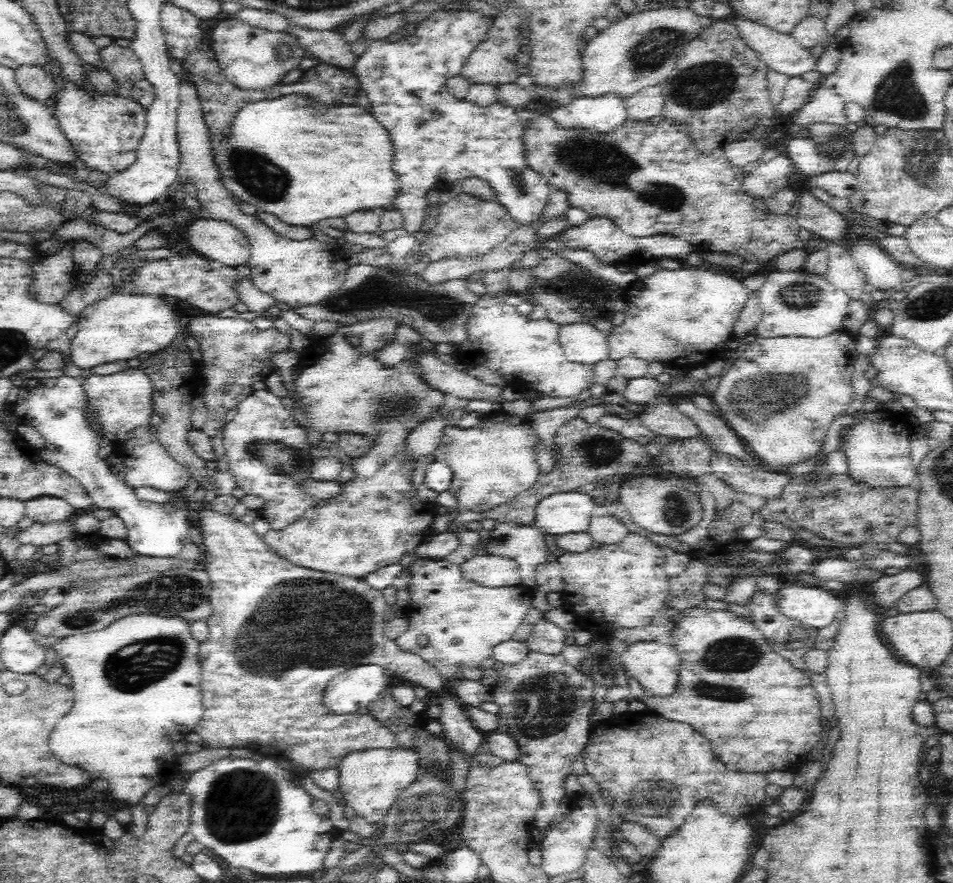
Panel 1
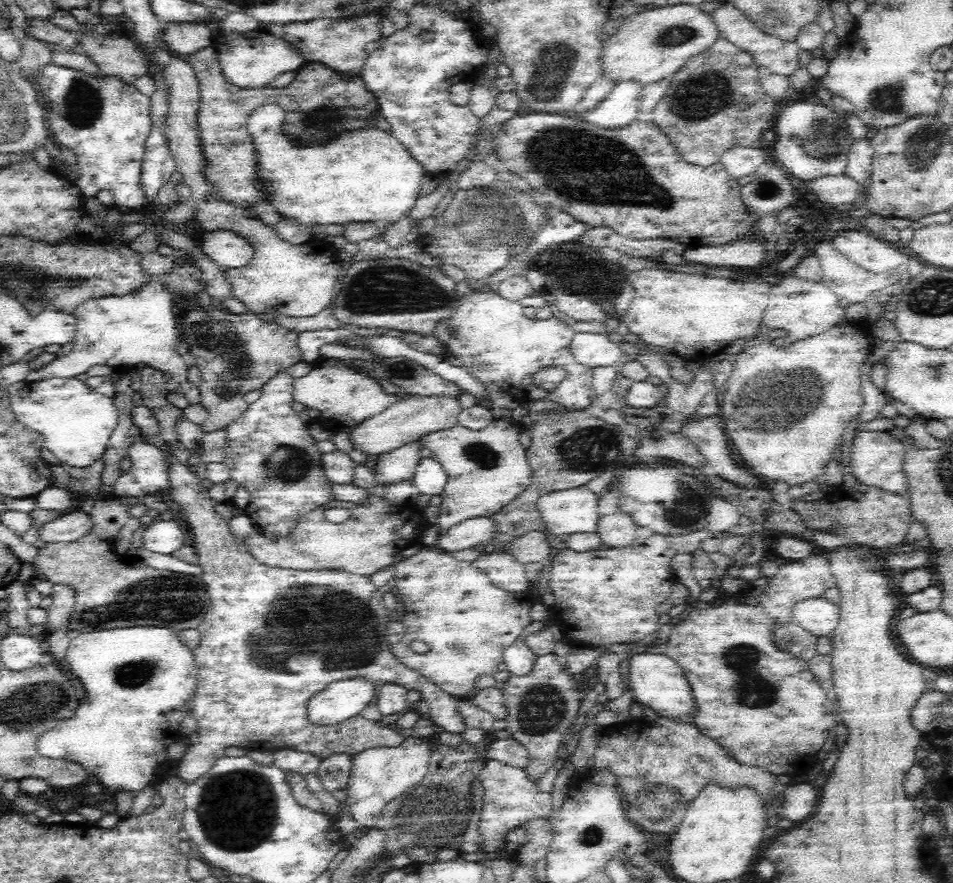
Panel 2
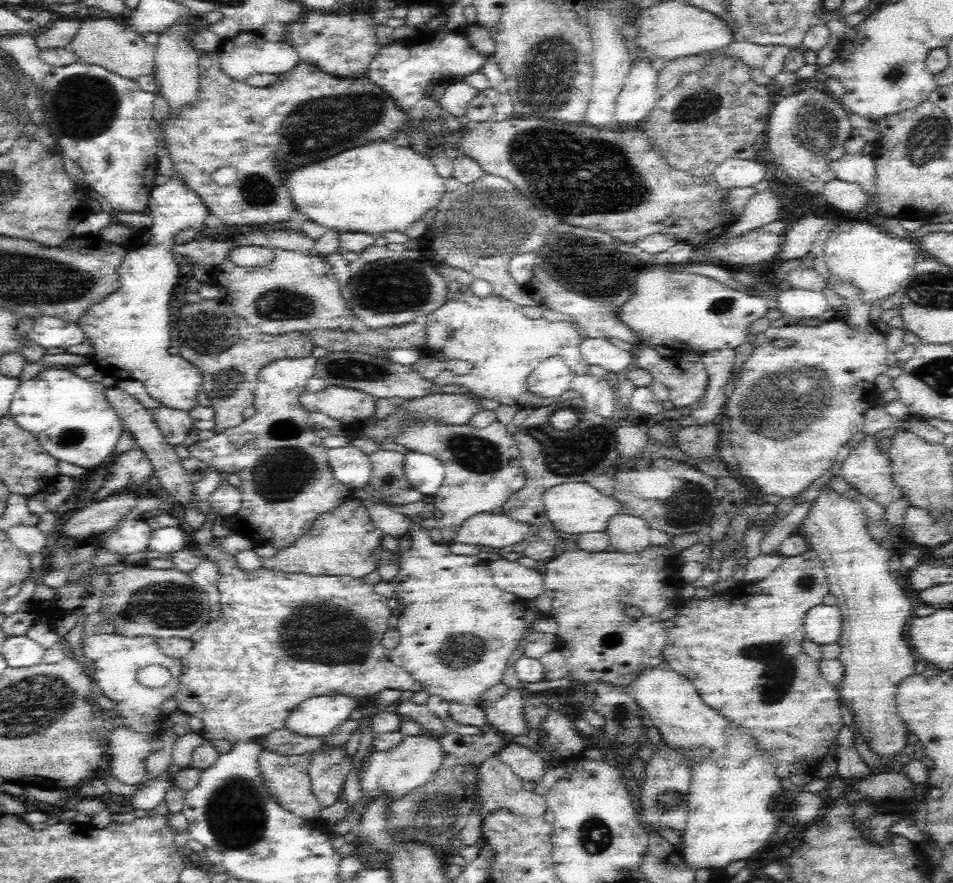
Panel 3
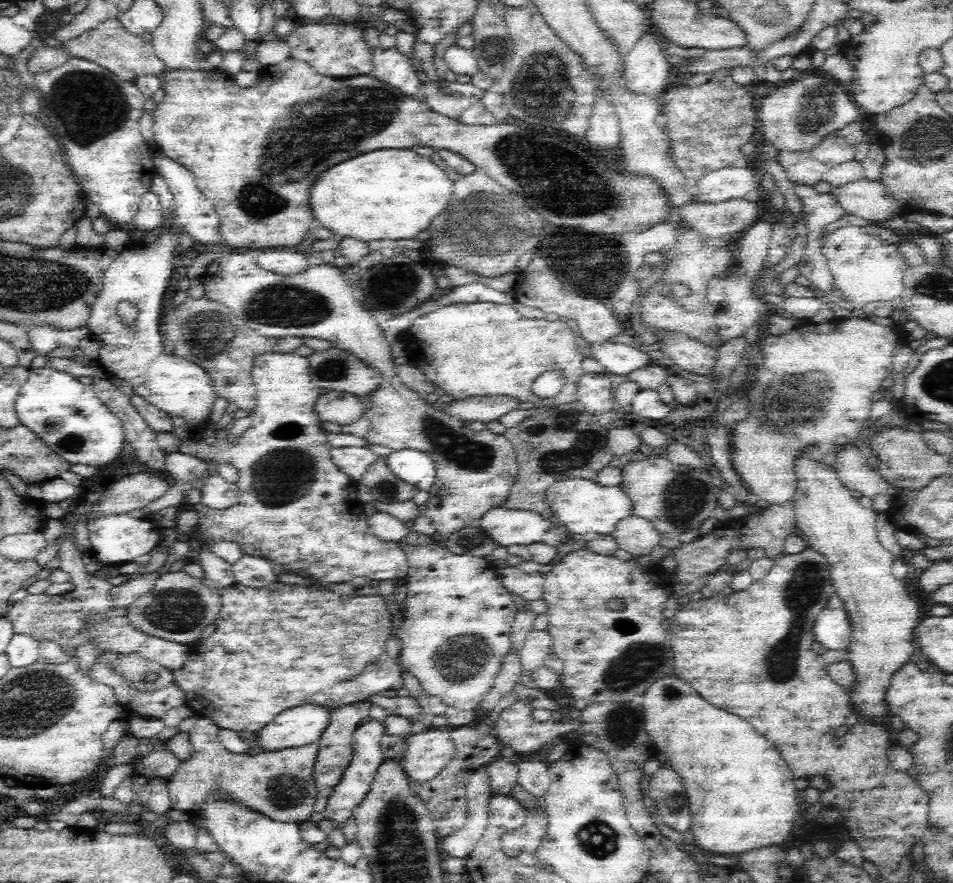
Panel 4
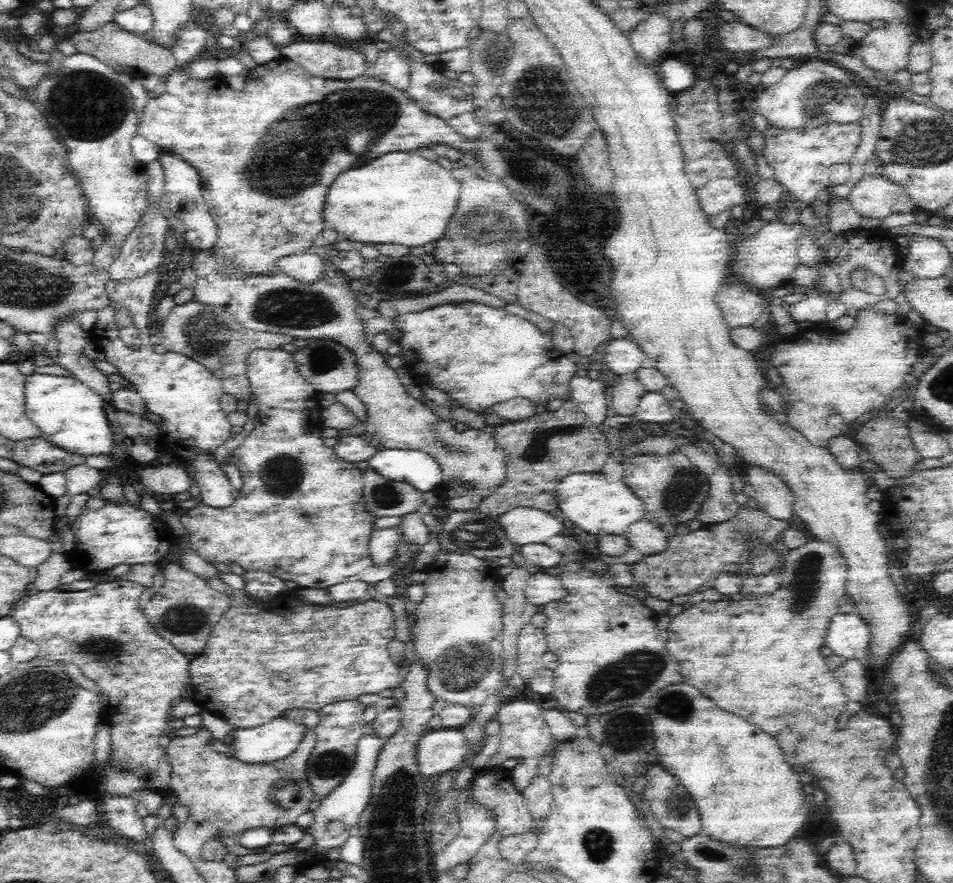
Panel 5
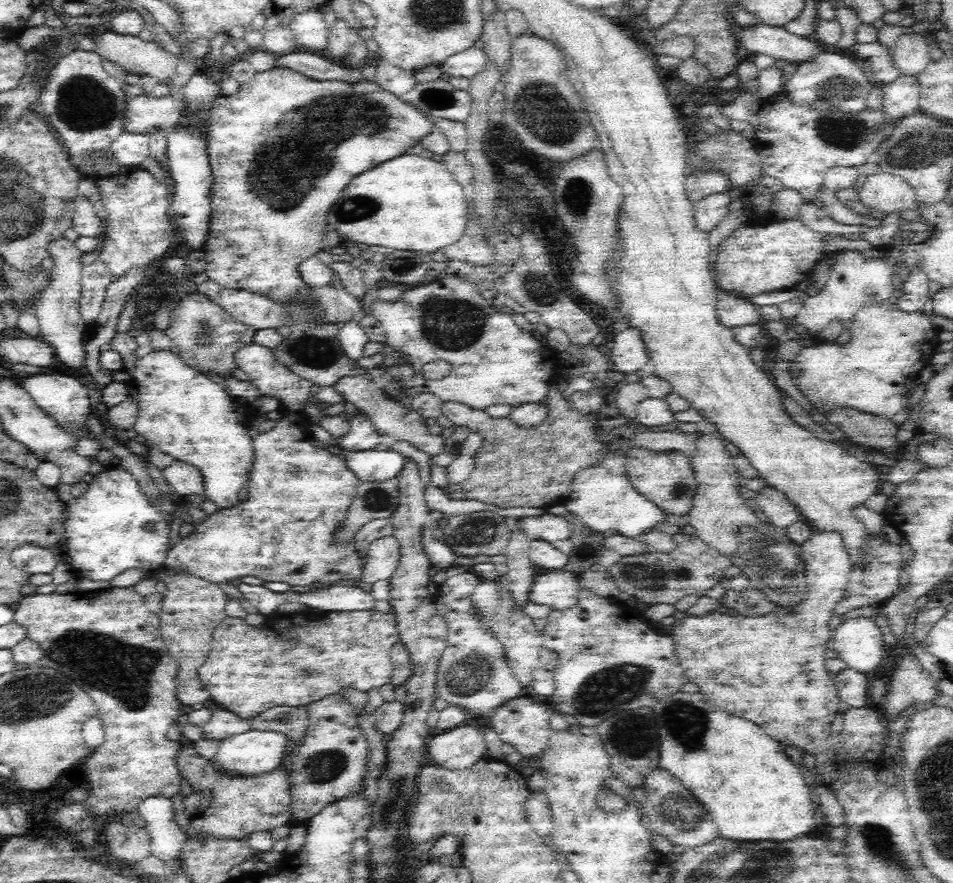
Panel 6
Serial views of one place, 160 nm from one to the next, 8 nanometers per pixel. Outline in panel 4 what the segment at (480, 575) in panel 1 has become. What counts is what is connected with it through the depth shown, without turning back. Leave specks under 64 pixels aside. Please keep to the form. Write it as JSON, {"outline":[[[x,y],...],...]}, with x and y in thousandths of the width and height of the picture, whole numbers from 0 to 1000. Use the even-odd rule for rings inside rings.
{"outline":[[[522,639],[522,652],[526,664],[551,681],[569,680],[573,668],[570,650],[550,650],[534,640]]]}

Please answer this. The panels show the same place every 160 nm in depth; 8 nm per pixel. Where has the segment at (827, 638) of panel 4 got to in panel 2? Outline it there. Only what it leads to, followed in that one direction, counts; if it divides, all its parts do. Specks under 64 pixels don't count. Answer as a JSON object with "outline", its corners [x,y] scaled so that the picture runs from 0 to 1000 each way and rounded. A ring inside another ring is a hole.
{"outline":[[[865,677],[844,680],[833,689],[834,708],[855,723],[871,723],[880,704],[880,691]]]}

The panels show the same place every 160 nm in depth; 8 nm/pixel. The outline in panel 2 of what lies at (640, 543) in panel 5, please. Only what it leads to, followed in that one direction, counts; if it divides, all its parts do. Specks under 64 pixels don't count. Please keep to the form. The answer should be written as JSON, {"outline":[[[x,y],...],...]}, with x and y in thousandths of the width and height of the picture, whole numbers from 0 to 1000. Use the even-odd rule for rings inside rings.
{"outline":[[[650,579],[630,584],[626,604],[630,606],[635,621],[653,621],[671,613],[669,606],[667,606],[669,597],[661,583]]]}

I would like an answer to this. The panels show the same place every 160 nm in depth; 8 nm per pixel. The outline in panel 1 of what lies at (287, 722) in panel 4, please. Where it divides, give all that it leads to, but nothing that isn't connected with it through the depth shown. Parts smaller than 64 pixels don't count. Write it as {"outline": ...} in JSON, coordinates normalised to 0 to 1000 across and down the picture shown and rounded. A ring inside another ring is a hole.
{"outline":[[[369,755],[343,775],[339,787],[340,803],[352,810],[374,809],[379,802],[387,802],[406,777],[401,755]]]}

